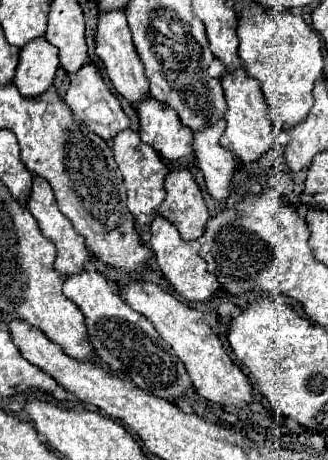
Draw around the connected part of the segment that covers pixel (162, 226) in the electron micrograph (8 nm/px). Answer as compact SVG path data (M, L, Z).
M156 215L156 219L152 221L152 237L150 237L150 249L156 255L156 261L164 273L164 277L168 279L168 283L174 287L174 291L178 295L182 295L188 301L212 301L216 297L216 291L220 289L218 281L214 279L214 275L210 275L206 271L206 261L200 259L198 251L200 251L200 243L198 241L190 241L186 243L180 235L178 229L174 229L172 223L164 221L160 215Z

